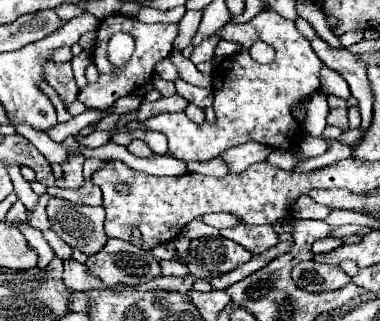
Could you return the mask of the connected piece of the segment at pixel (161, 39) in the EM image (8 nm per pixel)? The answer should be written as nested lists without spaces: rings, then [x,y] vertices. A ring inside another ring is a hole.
[[[109,16],[107,20],[101,20],[99,30],[97,30],[97,44],[95,44],[95,50],[93,50],[93,62],[95,62],[95,66],[99,70],[99,80],[95,84],[87,84],[79,92],[77,98],[87,108],[95,108],[95,110],[113,106],[115,100],[119,100],[121,96],[127,96],[129,92],[133,92],[135,88],[147,84],[153,78],[155,64],[169,56],[169,52],[173,50],[173,40],[175,38],[177,38],[177,24],[143,24],[137,18],[125,18],[125,16]],[[113,30],[115,32],[119,32],[119,30],[133,30],[135,52],[133,52],[133,58],[127,62],[127,66],[123,70],[113,70],[111,62],[107,60],[107,42],[115,34]]]

